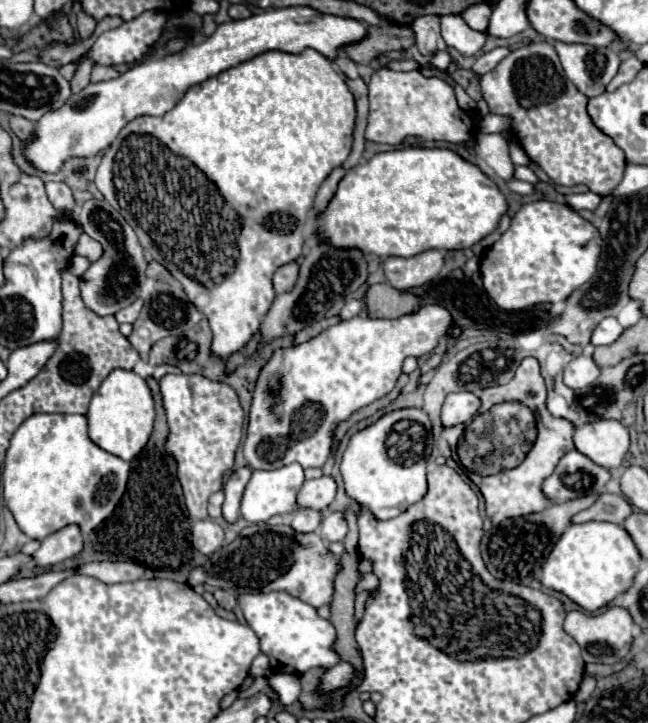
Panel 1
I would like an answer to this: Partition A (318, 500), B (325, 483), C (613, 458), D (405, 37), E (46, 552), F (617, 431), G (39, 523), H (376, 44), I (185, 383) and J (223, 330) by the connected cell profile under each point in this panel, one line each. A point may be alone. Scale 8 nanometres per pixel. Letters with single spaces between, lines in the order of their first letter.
A B
C F
D H
E
G
I
J

